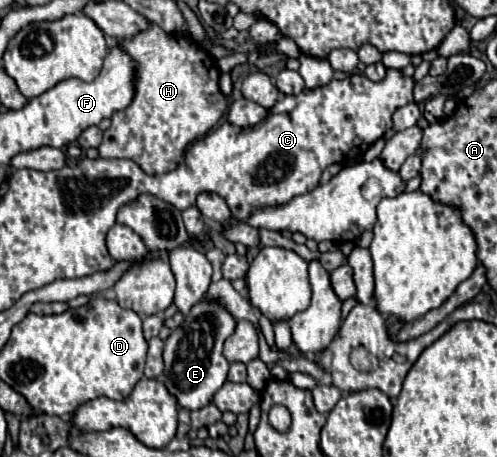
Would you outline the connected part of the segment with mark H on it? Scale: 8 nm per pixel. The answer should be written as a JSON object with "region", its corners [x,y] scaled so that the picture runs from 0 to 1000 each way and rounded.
{"region":[[[298,48],[298,61],[266,83],[237,92],[241,109],[254,114],[270,136],[270,214],[254,241],[225,249],[225,276],[209,289],[209,306],[197,324],[205,346],[258,346],[270,350],[294,381],[330,381],[350,372],[366,350],[378,315],[410,298],[455,245],[459,223],[443,201],[439,171],[443,153],[431,144],[431,123],[398,101],[382,79],[366,70],[338,74],[318,53]]]}

